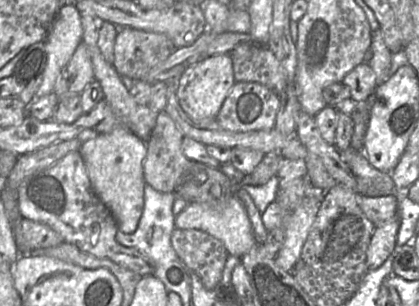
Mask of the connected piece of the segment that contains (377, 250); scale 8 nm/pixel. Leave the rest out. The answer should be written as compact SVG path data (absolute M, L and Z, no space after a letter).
M395 215L375 227L366 252L366 264L369 271L381 266L394 252L397 245L399 226L398 216Z

